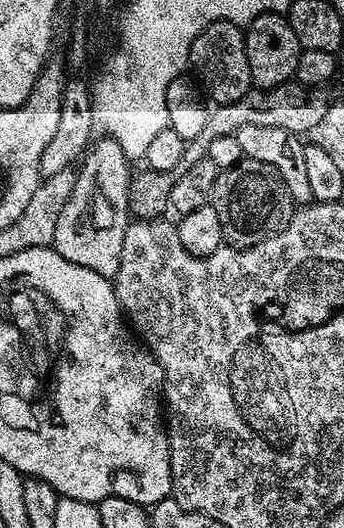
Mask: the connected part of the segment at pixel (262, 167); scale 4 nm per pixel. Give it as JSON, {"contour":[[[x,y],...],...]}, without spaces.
{"contour":[[[245,158],[236,162],[231,168],[220,171],[215,180],[215,188],[211,188],[211,205],[219,215],[219,224],[223,224],[223,239],[228,245],[244,248],[259,244],[264,238],[279,233],[293,219],[295,203],[291,192],[287,192],[287,184],[283,184],[283,176],[269,162],[260,162]]]}

